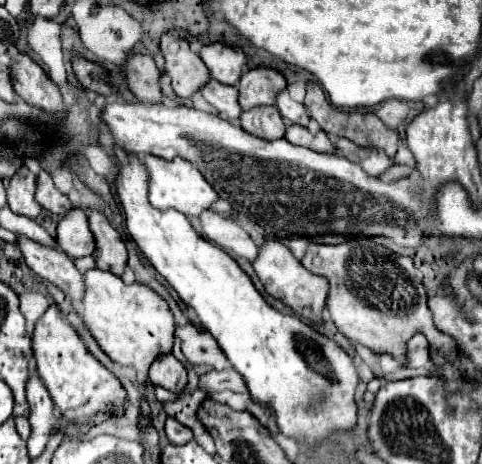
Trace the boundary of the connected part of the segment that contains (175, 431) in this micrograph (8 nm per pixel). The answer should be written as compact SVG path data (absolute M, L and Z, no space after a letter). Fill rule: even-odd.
M171 417L165 423L165 433L167 433L167 439L169 439L171 445L185 445L187 441L193 439L191 429L185 427L185 425L181 425L179 421L175 421Z

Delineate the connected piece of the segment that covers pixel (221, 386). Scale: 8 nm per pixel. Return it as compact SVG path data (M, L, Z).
M223 369L223 371L207 371L205 375L201 375L199 379L199 387L201 389L213 389L213 391L235 391L235 393L249 393L245 389L245 379L233 369Z

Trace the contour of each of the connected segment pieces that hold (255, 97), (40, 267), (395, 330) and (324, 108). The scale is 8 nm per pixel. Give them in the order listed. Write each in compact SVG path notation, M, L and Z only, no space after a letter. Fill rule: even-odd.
M257 67L241 75L239 105L249 111L259 105L275 105L277 95L287 87L285 77L269 67Z
M19 235L17 245L19 245L27 265L39 277L43 277L45 281L59 287L73 301L79 303L83 299L83 275L75 269L73 261L61 249L51 249L51 247L39 245L37 241L31 241L25 235Z
M363 237L363 239L345 241L345 243L339 243L339 245L311 243L301 263L311 273L323 275L323 277L329 279L329 283L331 283L331 291L329 291L329 299L327 299L329 317L333 319L337 329L347 339L351 339L353 343L369 347L373 353L379 353L379 355L391 355L403 367L407 367L407 337L411 337L415 333L423 333L429 341L433 363L447 365L447 363L453 363L457 359L459 353L457 353L457 343L453 341L453 337L449 337L447 333L441 333L433 325L433 313L427 305L427 291L425 291L421 279L417 279L413 259L409 255L393 253L383 245L377 245L373 239Z
M313 81L307 83L305 107L307 107L309 115L321 125L321 129L323 129L325 133L329 133L329 135L333 135L333 137L345 137L345 139L349 139L349 141L353 141L355 145L361 145L361 147L381 147L381 149L385 149L385 153L387 153L389 157L395 157L397 145L399 145L399 135L397 135L395 131L387 129L387 127L383 125L383 121L381 121L377 115L373 115L373 113L361 115L361 113L343 113L343 111L337 111L337 109L331 107L331 103L327 101L323 89L321 89L317 83L313 83Z

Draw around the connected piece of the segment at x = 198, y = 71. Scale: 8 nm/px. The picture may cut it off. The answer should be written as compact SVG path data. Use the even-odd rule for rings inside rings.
M165 33L161 37L161 53L165 57L165 71L171 77L173 91L181 99L189 99L211 79L201 57L191 51L189 41Z

